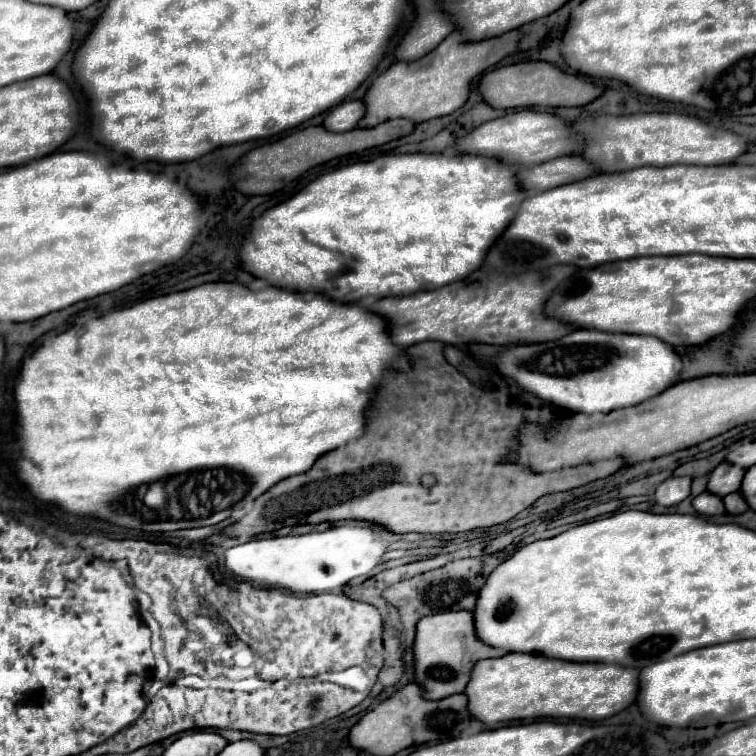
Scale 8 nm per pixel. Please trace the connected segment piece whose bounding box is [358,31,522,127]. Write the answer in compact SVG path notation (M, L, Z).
M454 31L452 35L448 35L448 39L444 39L444 43L440 43L440 47L436 47L436 51L430 51L416 61L394 63L388 71L376 77L372 87L368 89L364 97L366 115L358 127L374 127L398 117L420 123L454 113L468 101L472 81L496 63L500 63L504 57L514 53L520 39L520 31L510 31L502 37L486 41L462 41L460 31Z

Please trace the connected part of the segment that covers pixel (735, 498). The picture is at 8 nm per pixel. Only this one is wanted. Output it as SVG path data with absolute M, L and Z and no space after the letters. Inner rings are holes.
M736 491L736 493L732 493L732 495L726 495L722 501L724 501L724 505L726 505L726 511L732 513L732 515L742 513L742 511L748 509L748 503L744 501L744 497L742 497L740 491Z

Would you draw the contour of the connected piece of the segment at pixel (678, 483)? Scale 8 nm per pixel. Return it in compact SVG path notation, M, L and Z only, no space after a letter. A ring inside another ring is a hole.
M668 477L656 487L654 501L662 507L672 507L690 495L692 477Z

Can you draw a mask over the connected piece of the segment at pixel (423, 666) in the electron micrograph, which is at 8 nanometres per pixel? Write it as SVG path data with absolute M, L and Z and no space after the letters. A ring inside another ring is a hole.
M446 611L446 613L428 615L420 619L416 627L416 641L414 641L416 679L418 685L424 687L426 699L444 699L454 693L464 693L476 661L488 657L500 657L500 655L506 655L506 651L494 649L476 637L472 611Z

